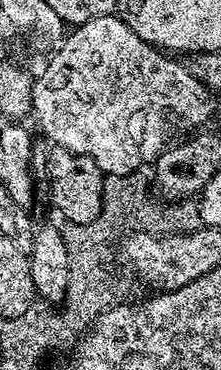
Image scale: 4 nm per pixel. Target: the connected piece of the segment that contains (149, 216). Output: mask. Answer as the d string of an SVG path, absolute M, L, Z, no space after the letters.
M141 169L127 175L105 174L101 211L90 223L73 223L63 215L63 211L54 208L49 211L48 226L63 239L68 253L67 305L71 309L77 309L79 313L85 313L85 317L97 320L99 315L112 309L118 302L117 287L109 283L108 269L124 237L136 232L168 237L200 228L196 200L190 198L166 203L154 197L152 189L150 176Z

